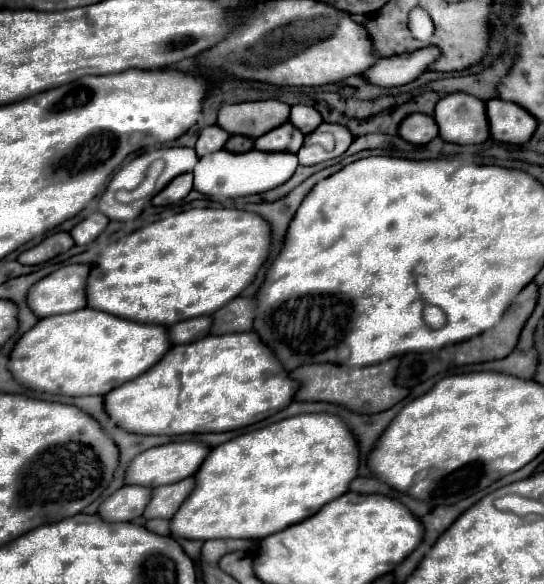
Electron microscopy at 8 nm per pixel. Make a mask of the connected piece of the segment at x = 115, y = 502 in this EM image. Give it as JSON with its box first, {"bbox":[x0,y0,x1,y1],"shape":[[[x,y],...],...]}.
{"bbox":[98,486,150,522],"shape":[[[124,486],[108,496],[98,506],[98,516],[104,522],[130,522],[142,516],[146,504],[150,500],[150,488],[144,486]]]}

